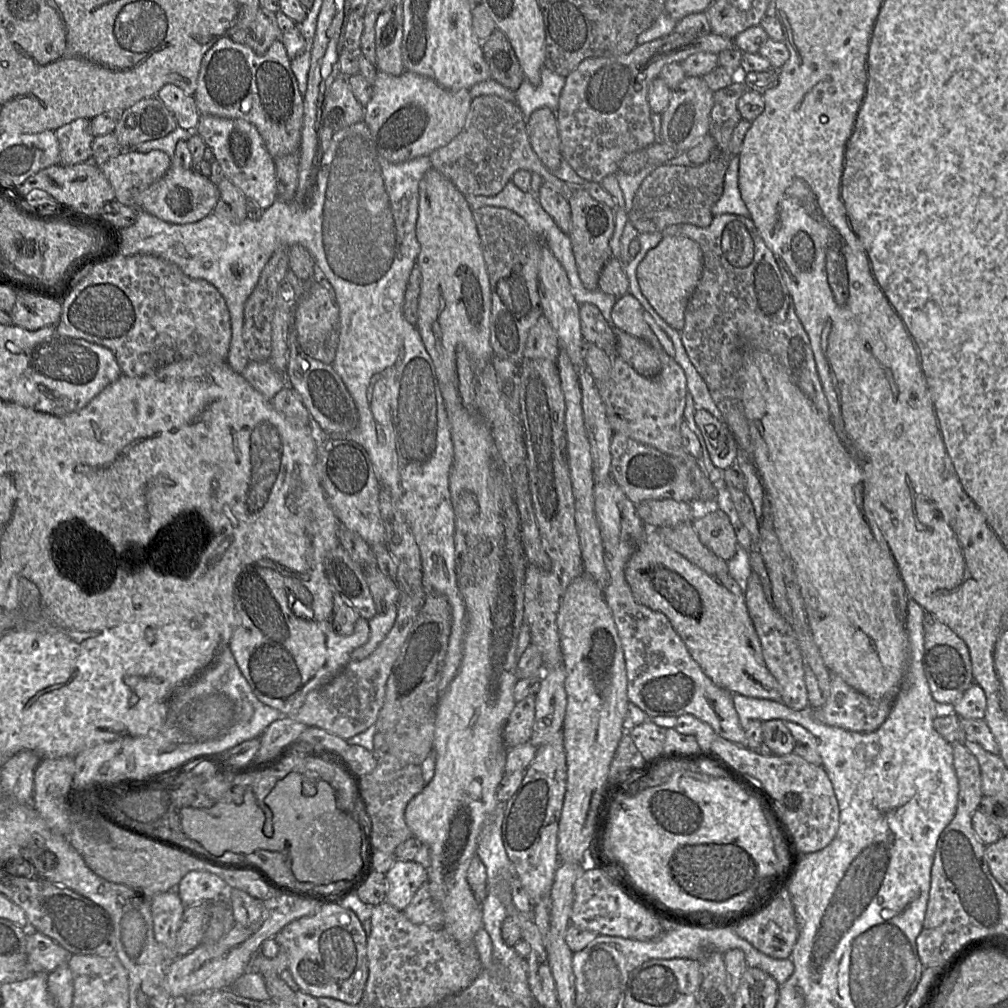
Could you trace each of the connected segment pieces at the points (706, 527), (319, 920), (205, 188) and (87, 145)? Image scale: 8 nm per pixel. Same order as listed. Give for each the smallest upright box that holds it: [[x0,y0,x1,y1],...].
[[692,510,737,561],[275,904,369,1005],[135,164,218,224],[56,118,94,166]]

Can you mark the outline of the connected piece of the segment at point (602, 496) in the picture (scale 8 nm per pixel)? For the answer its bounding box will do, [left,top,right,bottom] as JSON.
[593,479,748,747]

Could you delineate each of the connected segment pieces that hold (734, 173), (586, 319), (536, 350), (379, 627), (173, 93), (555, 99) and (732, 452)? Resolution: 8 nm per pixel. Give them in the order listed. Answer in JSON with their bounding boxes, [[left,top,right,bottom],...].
[[713,155,749,217],[579,303,616,356],[524,315,559,362],[351,603,397,661],[156,84,200,130],[514,65,566,120],[694,409,738,470]]

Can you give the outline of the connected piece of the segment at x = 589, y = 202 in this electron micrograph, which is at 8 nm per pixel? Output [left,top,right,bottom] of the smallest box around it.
[568,187,615,290]

